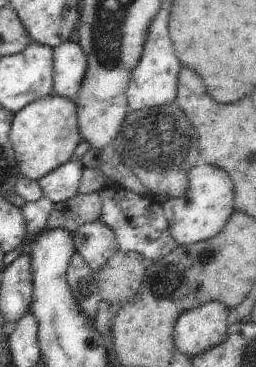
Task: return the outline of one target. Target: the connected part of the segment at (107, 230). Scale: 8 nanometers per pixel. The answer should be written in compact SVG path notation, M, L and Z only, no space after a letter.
M103 222L85 224L73 236L76 251L85 258L93 275L97 275L118 250L113 230Z

